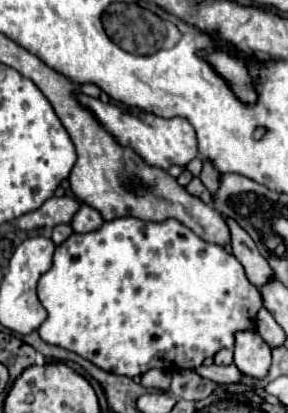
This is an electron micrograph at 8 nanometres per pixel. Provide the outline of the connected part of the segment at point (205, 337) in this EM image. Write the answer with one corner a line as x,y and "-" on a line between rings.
115,218
111,222
105,222
99,230
89,232
89,234
71,234
61,246
55,248
55,256
53,256
53,266
39,278
37,284
37,296
41,300
41,304
47,310
47,320
41,324
39,328
39,336
47,342
47,344
55,344
61,346
65,350
71,350
83,358
87,358
89,362
93,362
95,366
113,372
113,374
121,374
121,376
139,376
145,374
151,368
159,368
159,370
193,370
197,366
201,366
205,362
205,358
213,358
215,352
223,350
223,348
235,348
235,332
245,332
245,330
257,330
255,328
255,316
257,312
263,308
263,298
261,292
247,280
243,266
239,264
239,260
225,252
225,248
205,242
201,240
195,232
191,232
187,226
183,226
177,220
165,220
165,222
143,222
137,218

